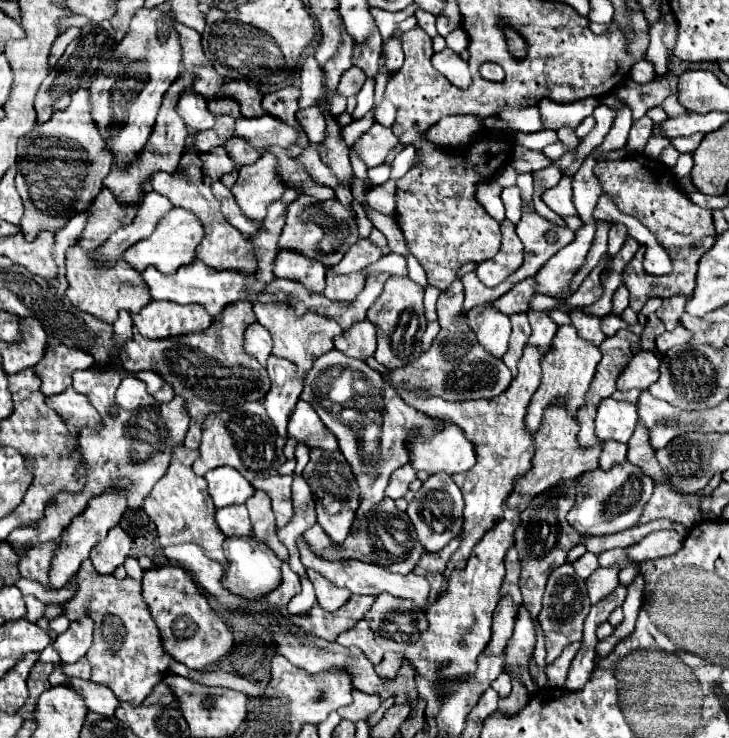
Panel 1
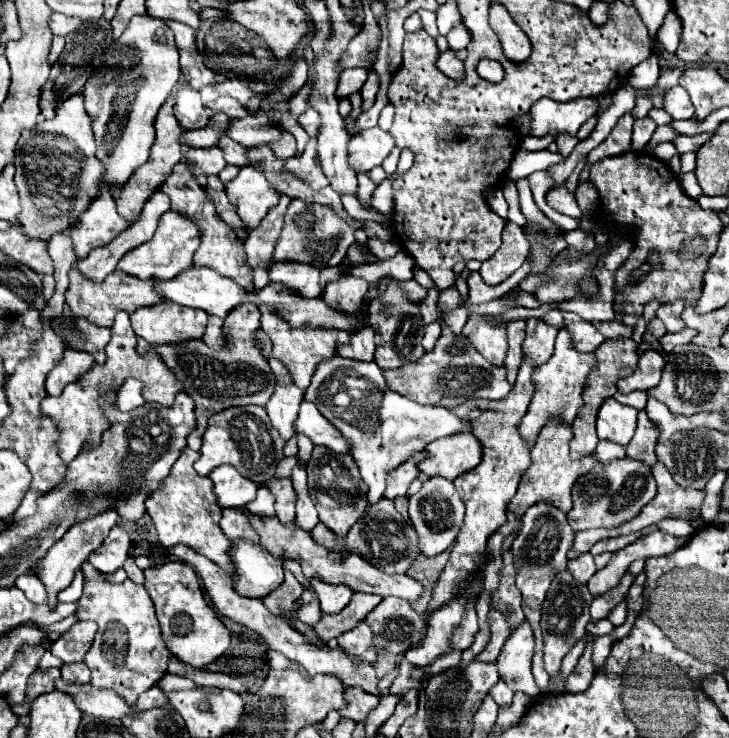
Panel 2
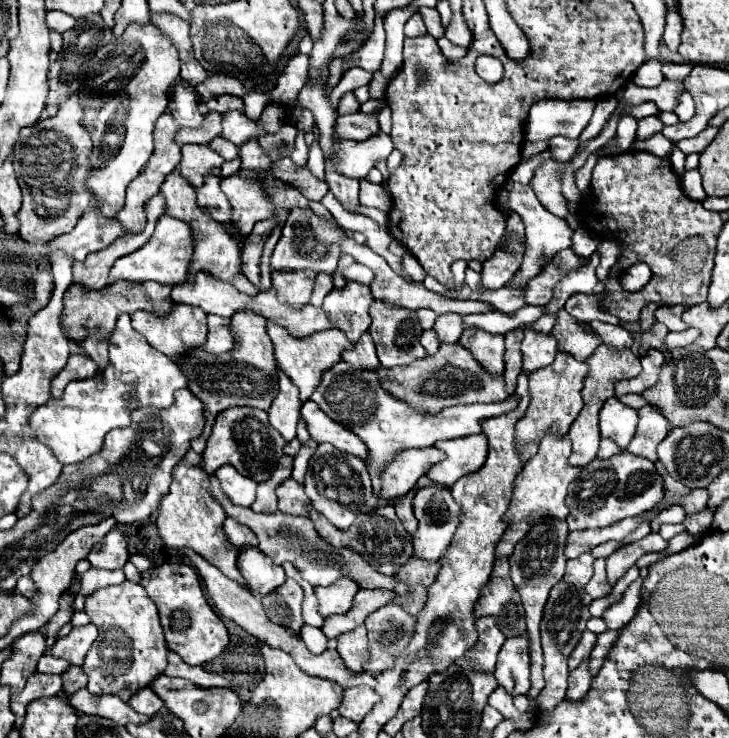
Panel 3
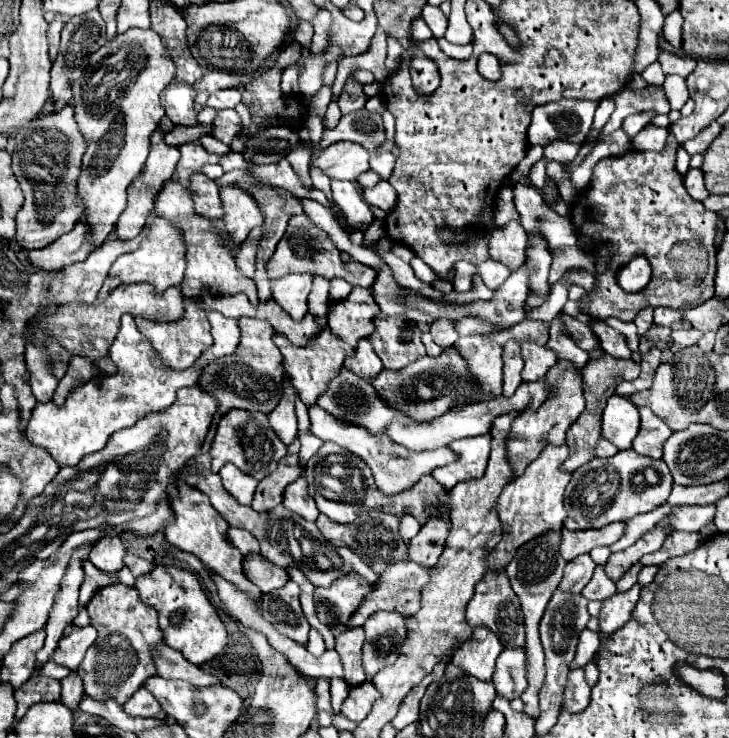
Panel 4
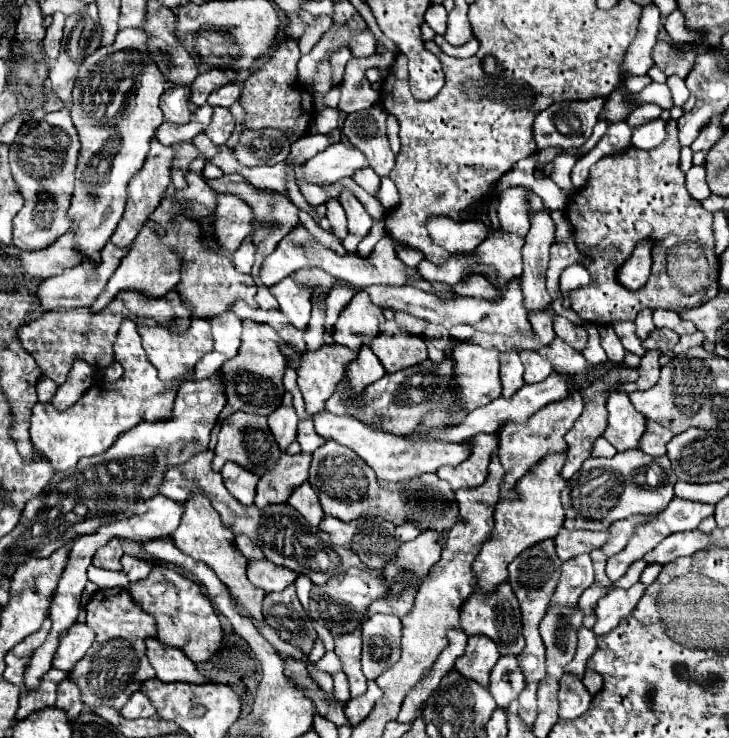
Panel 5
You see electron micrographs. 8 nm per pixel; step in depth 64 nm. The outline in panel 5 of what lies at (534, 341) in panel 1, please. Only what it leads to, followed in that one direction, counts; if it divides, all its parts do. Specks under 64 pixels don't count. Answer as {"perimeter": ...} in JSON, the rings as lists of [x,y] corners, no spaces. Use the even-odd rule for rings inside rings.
{"perimeter":[[[522,350],[520,352],[520,360],[524,364],[524,380],[528,384],[542,382],[552,372],[552,366],[536,350]]]}

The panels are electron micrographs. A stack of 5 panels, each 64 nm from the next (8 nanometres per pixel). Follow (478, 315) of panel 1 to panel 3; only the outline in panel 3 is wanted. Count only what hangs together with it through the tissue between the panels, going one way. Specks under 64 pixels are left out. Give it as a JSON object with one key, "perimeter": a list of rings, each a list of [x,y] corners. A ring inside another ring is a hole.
{"perimeter":[[[470,328],[462,332],[458,344],[464,346],[490,376],[502,376],[504,372],[504,338],[502,336],[488,334],[478,328]]]}

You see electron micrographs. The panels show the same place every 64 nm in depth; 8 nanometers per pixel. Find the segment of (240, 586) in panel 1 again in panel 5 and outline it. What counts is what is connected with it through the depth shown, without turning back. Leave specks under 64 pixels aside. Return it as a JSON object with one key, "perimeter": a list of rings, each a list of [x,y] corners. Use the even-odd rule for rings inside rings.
{"perimeter":[[[258,560],[258,562],[248,564],[248,580],[254,586],[266,590],[266,592],[284,590],[298,576],[300,576],[300,572],[294,572],[294,570],[286,568],[286,566],[278,566],[274,562],[270,562],[270,560]]]}

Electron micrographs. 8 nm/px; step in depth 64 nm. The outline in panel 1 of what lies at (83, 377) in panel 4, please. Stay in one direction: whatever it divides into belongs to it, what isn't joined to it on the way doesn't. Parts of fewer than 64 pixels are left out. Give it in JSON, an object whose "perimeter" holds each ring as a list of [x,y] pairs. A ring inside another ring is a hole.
{"perimeter":[[[64,344],[50,346],[44,358],[36,364],[36,372],[42,380],[44,396],[54,396],[72,386],[72,374],[76,370],[88,370],[94,364],[94,358],[88,352],[68,348]]]}

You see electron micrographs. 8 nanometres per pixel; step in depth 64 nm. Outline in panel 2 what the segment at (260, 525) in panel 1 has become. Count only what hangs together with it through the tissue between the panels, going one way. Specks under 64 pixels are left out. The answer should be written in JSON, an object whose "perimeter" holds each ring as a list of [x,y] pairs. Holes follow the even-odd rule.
{"perimeter":[[[260,486],[258,488],[258,496],[256,500],[252,500],[246,508],[252,512],[252,514],[258,514],[258,516],[275,516],[274,508],[275,499],[268,488]]]}

